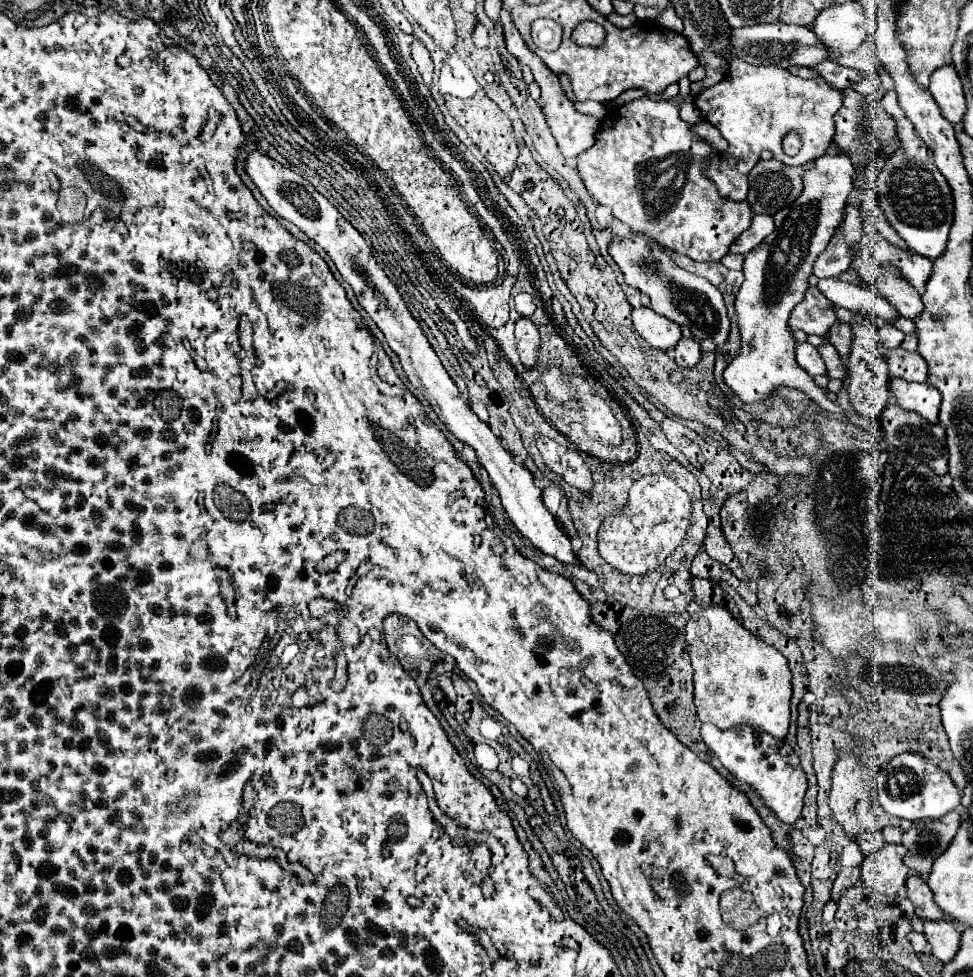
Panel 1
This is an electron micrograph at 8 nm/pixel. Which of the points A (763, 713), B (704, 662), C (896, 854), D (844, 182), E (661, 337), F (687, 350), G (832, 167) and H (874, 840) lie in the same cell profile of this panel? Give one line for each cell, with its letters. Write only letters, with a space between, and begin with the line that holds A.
A B
C
D G
E
F
H

